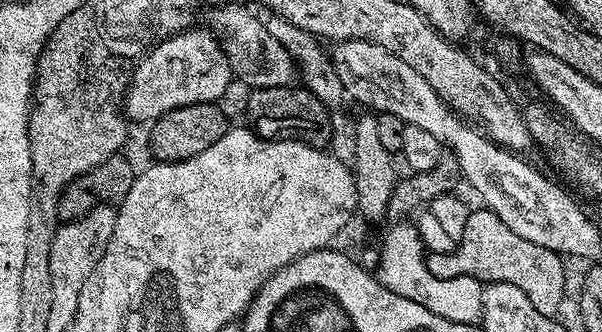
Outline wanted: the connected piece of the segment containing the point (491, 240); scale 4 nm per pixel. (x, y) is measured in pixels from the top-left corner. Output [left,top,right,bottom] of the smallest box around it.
[432,208,566,316]

